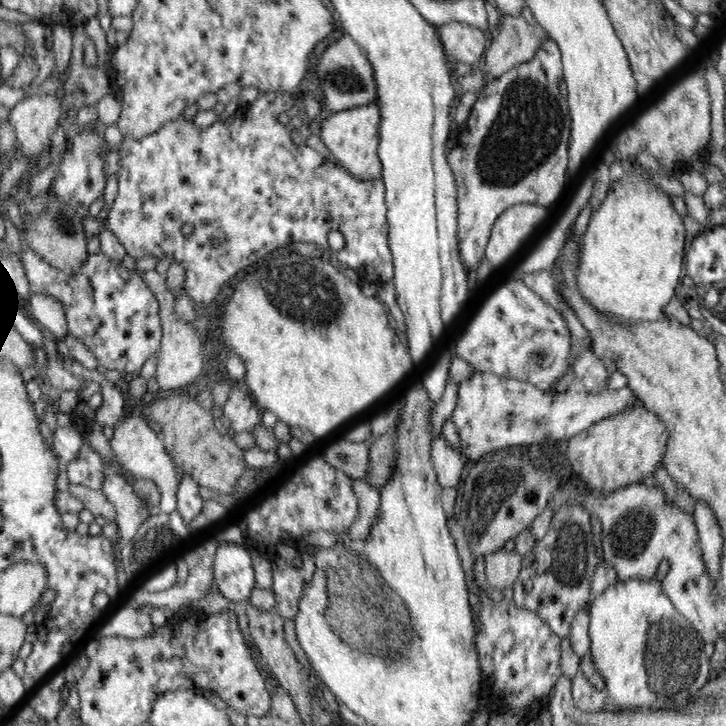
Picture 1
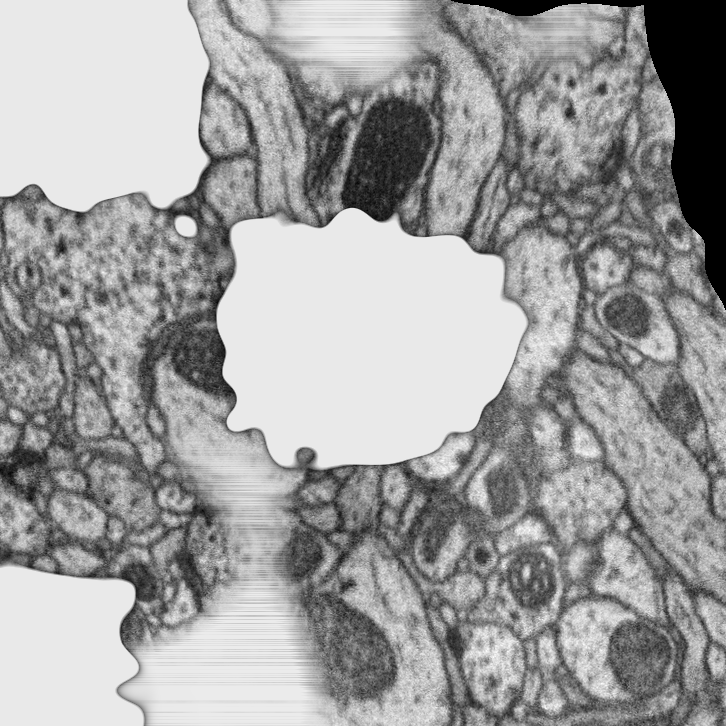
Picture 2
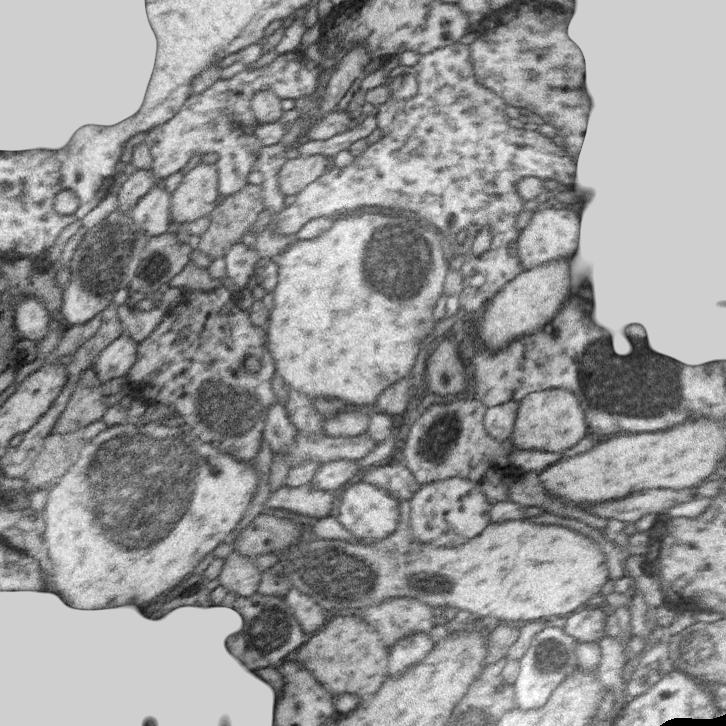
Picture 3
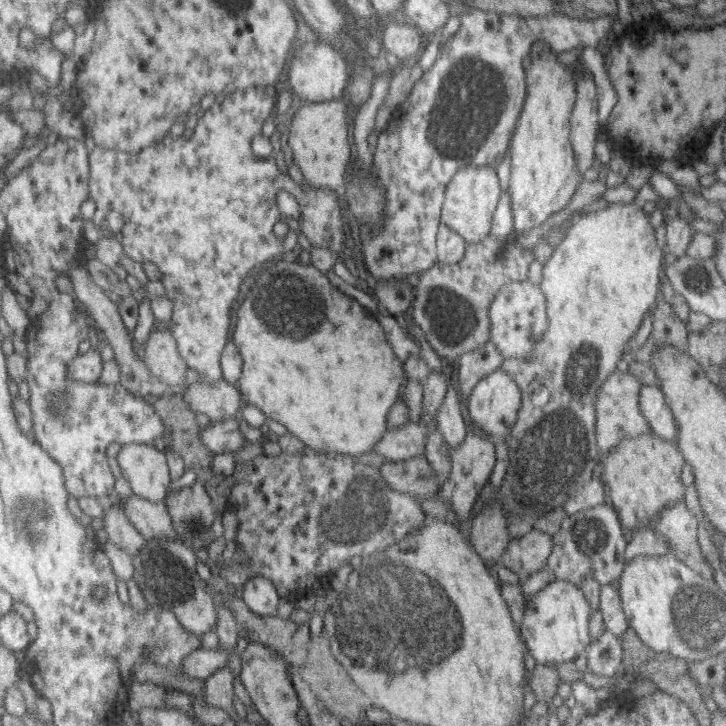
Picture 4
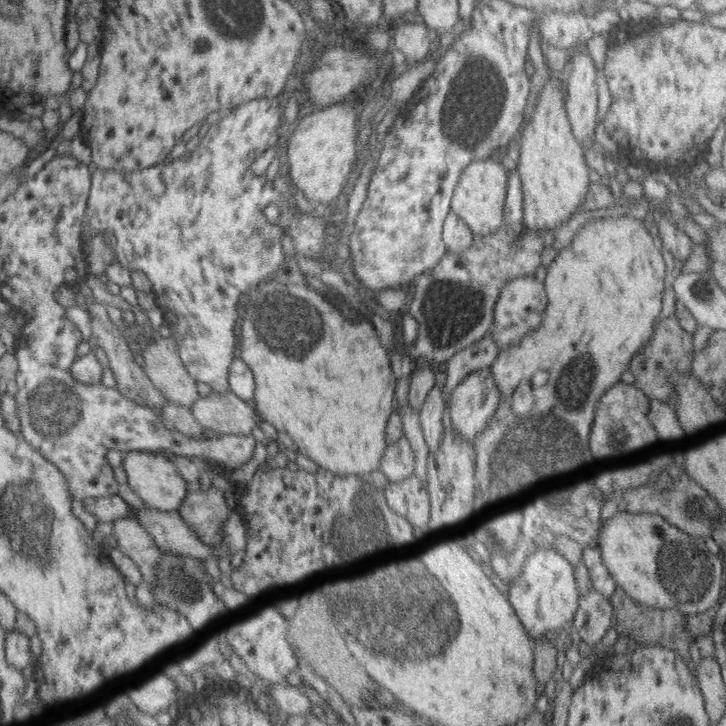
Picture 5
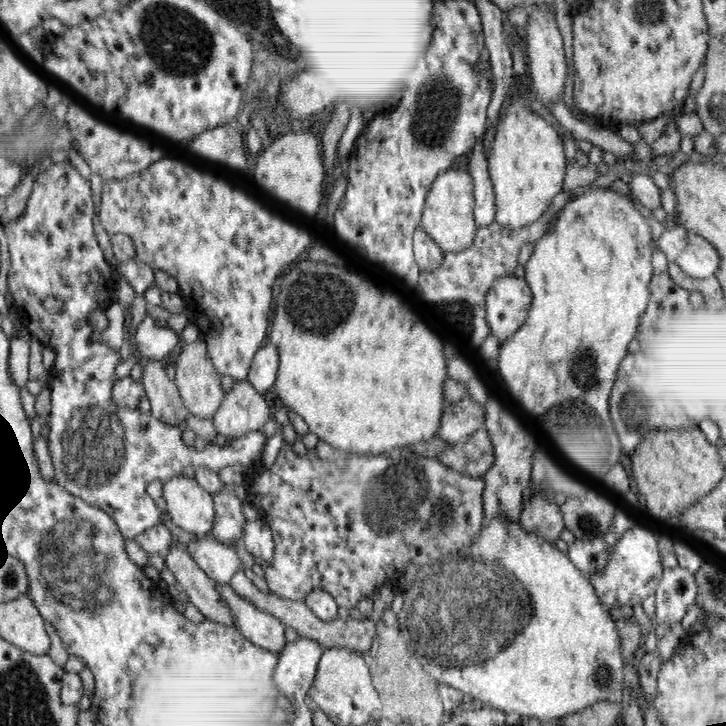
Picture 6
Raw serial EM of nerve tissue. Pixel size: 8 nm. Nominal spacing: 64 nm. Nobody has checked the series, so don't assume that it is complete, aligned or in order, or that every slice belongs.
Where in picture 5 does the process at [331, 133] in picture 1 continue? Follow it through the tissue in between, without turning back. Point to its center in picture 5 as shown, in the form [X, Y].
[322, 142]

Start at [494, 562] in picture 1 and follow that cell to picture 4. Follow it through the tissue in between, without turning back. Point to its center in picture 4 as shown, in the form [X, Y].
[526, 556]

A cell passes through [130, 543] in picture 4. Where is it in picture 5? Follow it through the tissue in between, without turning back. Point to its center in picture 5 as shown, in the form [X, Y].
[134, 541]

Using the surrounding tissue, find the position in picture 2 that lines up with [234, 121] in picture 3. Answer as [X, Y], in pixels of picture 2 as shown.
[16, 469]

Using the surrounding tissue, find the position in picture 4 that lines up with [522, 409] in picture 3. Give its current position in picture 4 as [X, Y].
[450, 225]

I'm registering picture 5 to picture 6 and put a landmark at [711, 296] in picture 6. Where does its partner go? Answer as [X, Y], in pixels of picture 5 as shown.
[716, 347]

